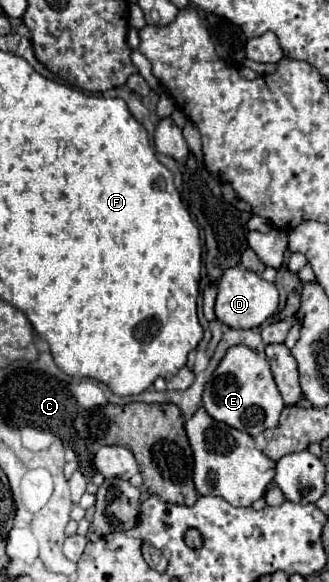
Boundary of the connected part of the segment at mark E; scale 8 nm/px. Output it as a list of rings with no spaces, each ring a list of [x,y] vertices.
[[[235,345],[225,353],[209,377],[203,391],[203,407],[215,421],[257,437],[265,429],[279,423],[279,415],[285,405],[273,381],[267,359],[245,345]]]

